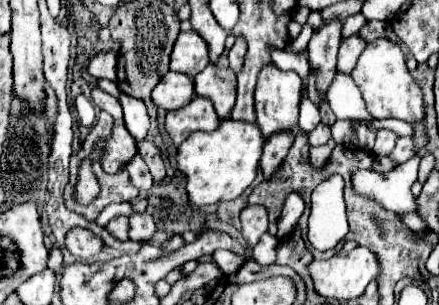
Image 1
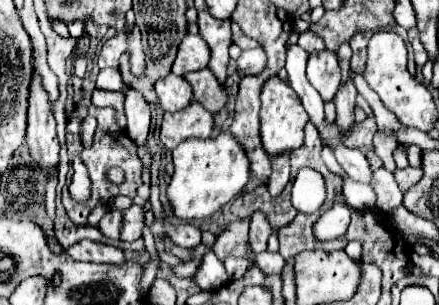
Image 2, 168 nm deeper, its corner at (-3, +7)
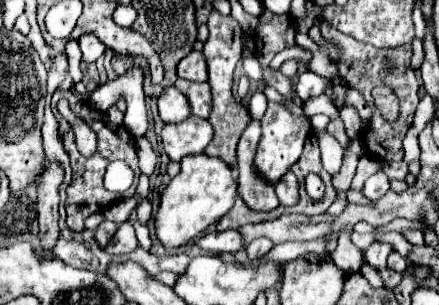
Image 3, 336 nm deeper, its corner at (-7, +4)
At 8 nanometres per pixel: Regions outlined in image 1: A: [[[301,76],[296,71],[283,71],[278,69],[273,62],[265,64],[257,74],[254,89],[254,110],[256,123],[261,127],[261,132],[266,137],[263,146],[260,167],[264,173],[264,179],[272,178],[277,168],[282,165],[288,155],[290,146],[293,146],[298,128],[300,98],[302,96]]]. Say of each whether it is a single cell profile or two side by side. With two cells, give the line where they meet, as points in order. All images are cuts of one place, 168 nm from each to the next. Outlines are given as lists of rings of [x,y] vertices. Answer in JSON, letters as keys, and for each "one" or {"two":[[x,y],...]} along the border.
{"A":{"two":[[296,133],[290,129],[279,130],[266,138]]}}

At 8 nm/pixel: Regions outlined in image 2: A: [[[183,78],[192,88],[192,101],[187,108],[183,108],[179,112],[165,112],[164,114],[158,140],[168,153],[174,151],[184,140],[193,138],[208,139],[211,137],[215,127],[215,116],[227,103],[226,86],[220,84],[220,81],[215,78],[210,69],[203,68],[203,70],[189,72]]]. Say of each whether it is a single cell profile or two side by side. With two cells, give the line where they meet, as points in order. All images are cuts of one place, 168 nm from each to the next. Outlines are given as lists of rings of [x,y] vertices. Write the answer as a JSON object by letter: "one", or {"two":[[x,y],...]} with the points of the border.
{"A":{"two":[[192,101],[196,101],[215,115]]}}

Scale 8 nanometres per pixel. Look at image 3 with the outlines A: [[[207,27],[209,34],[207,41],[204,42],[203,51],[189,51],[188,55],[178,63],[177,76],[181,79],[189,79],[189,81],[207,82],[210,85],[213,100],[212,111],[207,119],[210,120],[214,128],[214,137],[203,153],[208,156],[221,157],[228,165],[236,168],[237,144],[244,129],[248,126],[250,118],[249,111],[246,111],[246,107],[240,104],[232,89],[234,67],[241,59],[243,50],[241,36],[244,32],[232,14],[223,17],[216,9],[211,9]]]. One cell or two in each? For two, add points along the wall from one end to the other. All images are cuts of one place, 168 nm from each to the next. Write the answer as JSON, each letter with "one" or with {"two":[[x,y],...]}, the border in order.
{"A":{"two":[[203,51],[207,63],[207,81]]}}

